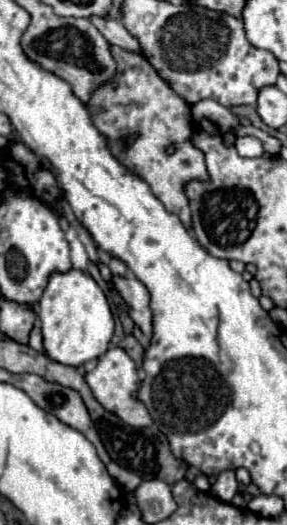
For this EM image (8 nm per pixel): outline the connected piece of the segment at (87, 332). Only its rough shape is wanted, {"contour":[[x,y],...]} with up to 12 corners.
{"contour":[[54,273],[36,313],[44,351],[78,367],[114,319],[88,273]]}

